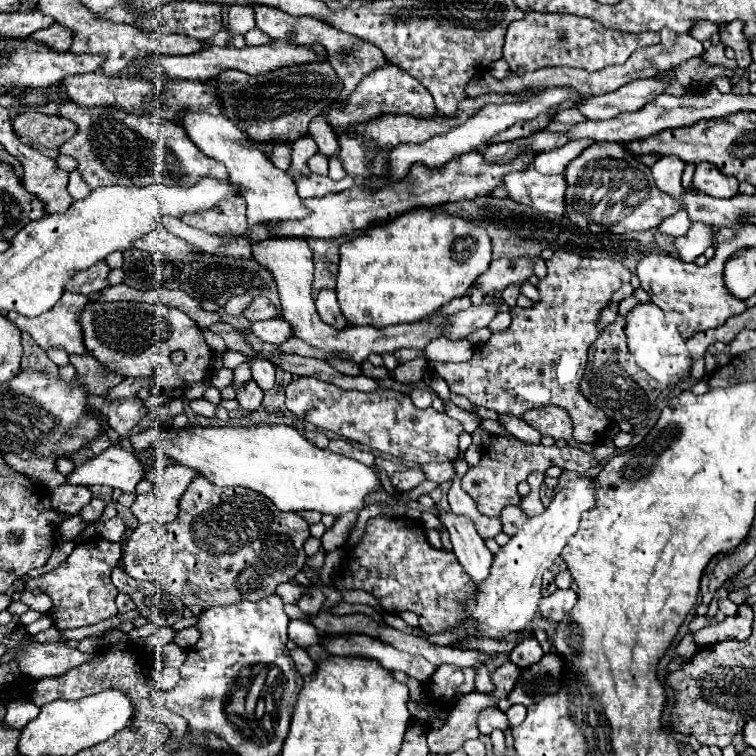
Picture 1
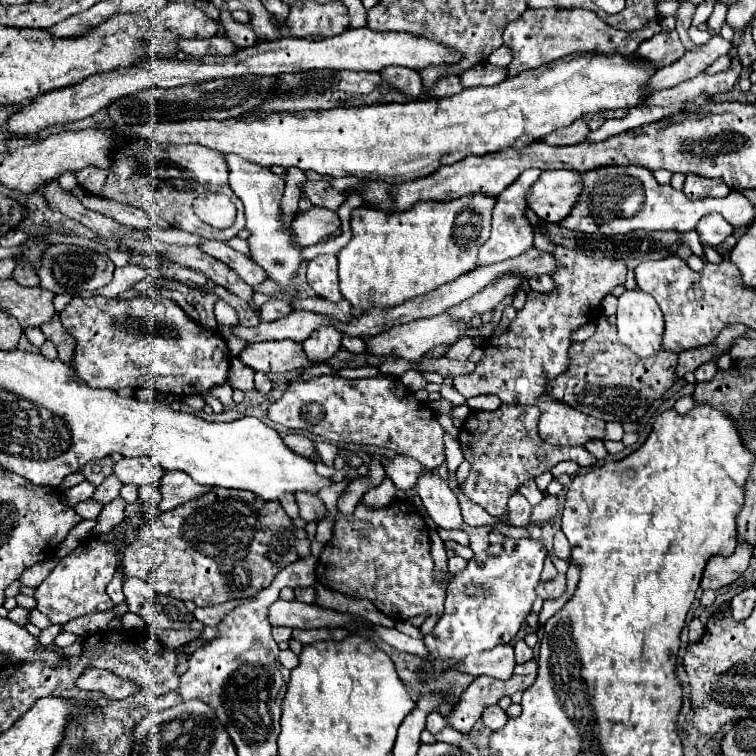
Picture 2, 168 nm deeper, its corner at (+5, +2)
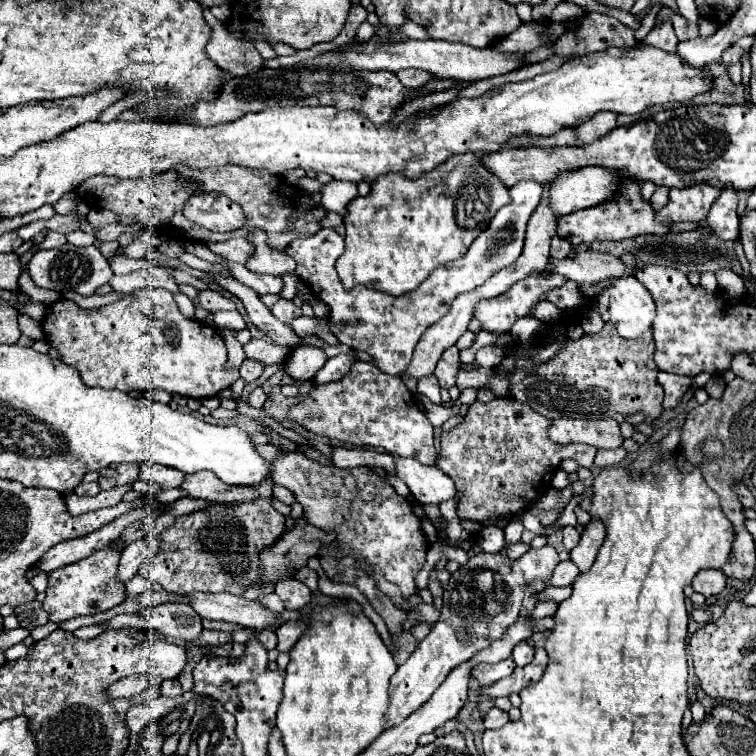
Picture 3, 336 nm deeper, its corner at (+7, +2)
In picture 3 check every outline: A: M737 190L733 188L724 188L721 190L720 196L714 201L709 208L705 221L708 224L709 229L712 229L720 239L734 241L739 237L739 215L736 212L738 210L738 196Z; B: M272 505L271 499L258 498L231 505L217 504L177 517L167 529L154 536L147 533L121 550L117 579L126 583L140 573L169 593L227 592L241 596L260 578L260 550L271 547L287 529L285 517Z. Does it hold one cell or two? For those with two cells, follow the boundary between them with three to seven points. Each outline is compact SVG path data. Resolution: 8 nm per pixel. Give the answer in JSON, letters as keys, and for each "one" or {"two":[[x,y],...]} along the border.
{"A":"one","B":{"two":[[158,533],[157,552],[150,555],[138,567],[137,572]]}}

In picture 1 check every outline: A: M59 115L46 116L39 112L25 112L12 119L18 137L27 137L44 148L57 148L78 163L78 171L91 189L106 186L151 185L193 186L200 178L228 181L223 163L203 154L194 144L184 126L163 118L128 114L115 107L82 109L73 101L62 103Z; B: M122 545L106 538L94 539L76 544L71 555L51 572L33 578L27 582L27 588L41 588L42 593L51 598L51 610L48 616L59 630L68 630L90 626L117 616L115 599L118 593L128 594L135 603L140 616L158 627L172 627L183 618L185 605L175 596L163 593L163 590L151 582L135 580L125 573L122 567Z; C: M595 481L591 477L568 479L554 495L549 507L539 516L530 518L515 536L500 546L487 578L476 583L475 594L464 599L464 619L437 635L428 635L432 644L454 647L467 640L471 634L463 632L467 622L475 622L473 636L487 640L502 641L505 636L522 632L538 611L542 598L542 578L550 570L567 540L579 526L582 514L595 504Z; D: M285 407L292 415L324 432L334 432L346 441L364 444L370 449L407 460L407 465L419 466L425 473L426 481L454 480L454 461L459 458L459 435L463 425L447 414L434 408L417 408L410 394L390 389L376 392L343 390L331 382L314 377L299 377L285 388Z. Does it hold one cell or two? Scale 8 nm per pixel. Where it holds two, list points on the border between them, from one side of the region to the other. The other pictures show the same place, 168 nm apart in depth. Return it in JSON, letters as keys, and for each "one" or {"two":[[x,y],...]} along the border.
{"A":{"two":[[59,116],[70,119],[77,126],[77,130],[57,148]]},"B":{"two":[[121,566],[119,565],[110,574],[111,583],[118,592]]},"C":"one","D":{"two":[[452,463],[450,461],[425,462],[419,466]]}}

